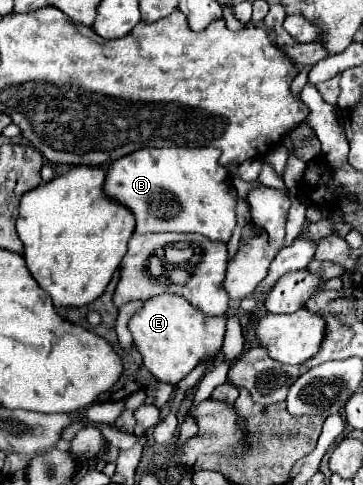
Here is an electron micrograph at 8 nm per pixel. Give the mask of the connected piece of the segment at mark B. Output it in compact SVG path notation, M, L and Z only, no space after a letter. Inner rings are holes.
M144 147L108 165L108 173L104 179L104 195L108 195L112 201L116 199L120 205L132 211L136 219L136 233L200 233L212 241L222 239L224 243L228 243L232 229L236 227L236 189L230 181L228 171L218 163L218 155L220 151L216 151L216 147Z

